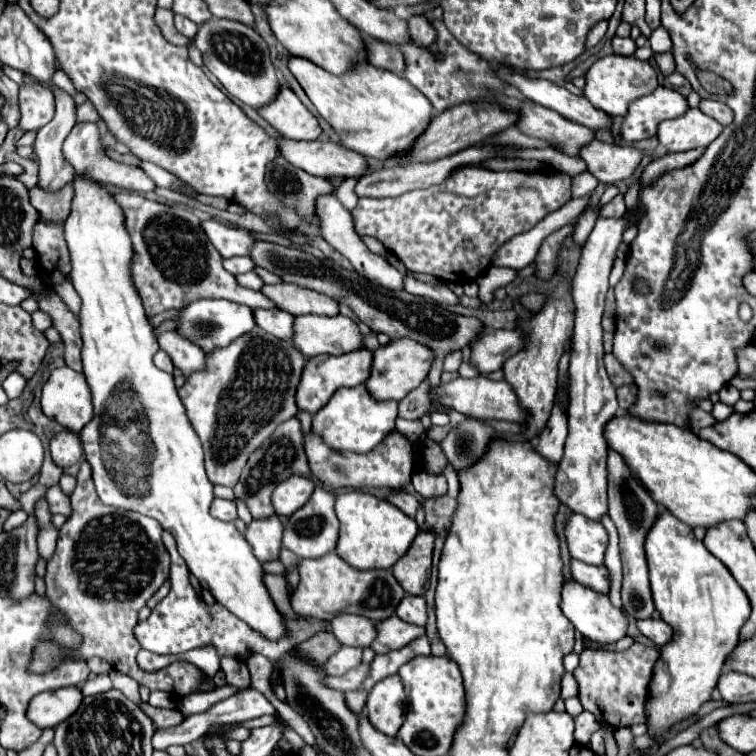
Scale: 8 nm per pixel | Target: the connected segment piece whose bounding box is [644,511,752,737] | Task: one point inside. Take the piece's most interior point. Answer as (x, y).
(696, 595)

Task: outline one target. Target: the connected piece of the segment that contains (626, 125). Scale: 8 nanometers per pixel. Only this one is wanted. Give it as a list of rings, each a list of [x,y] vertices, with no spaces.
[[[658,87],[652,95],[636,99],[628,105],[628,111],[622,121],[620,137],[626,143],[636,143],[642,139],[654,137],[658,125],[666,119],[674,119],[688,111],[686,97],[678,91]]]

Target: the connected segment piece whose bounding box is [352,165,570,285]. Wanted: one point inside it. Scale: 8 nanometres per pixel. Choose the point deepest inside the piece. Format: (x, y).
(450, 230)

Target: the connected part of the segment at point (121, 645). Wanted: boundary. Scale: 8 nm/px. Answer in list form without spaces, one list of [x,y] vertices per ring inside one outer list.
[[[84,461],[80,465],[80,473],[76,475],[78,483],[74,491],[70,493],[70,503],[72,503],[72,515],[64,523],[58,535],[58,545],[54,555],[46,563],[46,595],[56,601],[60,609],[72,619],[72,627],[84,635],[84,647],[80,649],[80,655],[84,659],[90,657],[102,657],[106,659],[114,669],[118,669],[124,675],[130,675],[136,679],[140,685],[148,687],[150,691],[164,691],[172,697],[186,697],[192,693],[192,687],[200,683],[200,671],[192,667],[186,661],[178,661],[176,667],[164,667],[160,671],[148,673],[142,671],[136,663],[136,655],[140,651],[140,643],[136,643],[136,637],[132,629],[138,623],[138,611],[146,605],[146,601],[162,587],[162,583],[168,579],[168,551],[160,539],[158,533],[158,523],[154,519],[148,519],[140,513],[132,511],[120,511],[116,507],[106,507],[100,503],[96,491],[94,491],[94,481],[92,481],[92,469]]]

